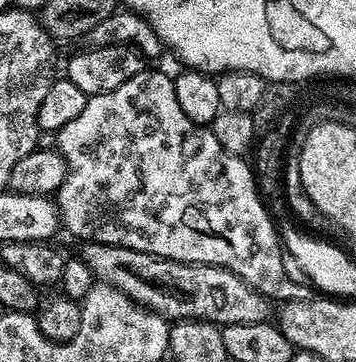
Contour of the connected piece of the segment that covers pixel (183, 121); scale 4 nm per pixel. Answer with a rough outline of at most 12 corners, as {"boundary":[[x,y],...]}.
{"boundary":[[146,68],[56,131],[82,243],[292,282],[254,167]]}

